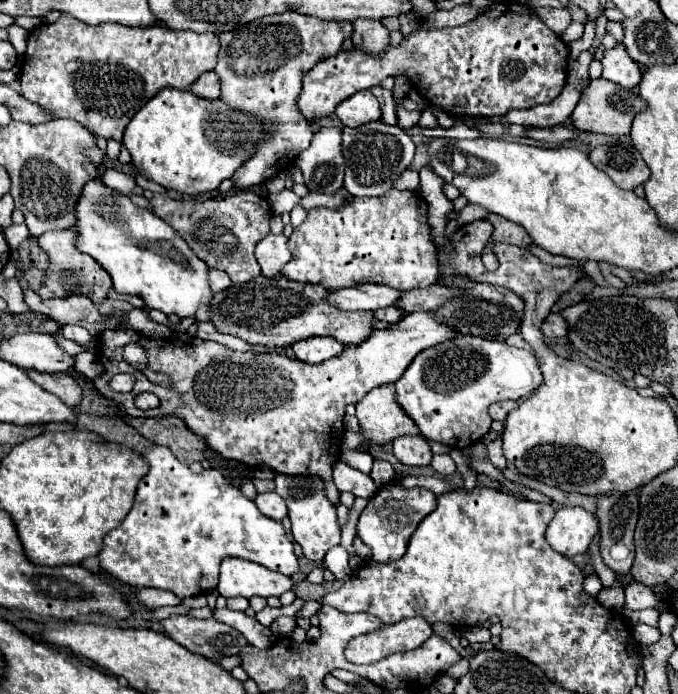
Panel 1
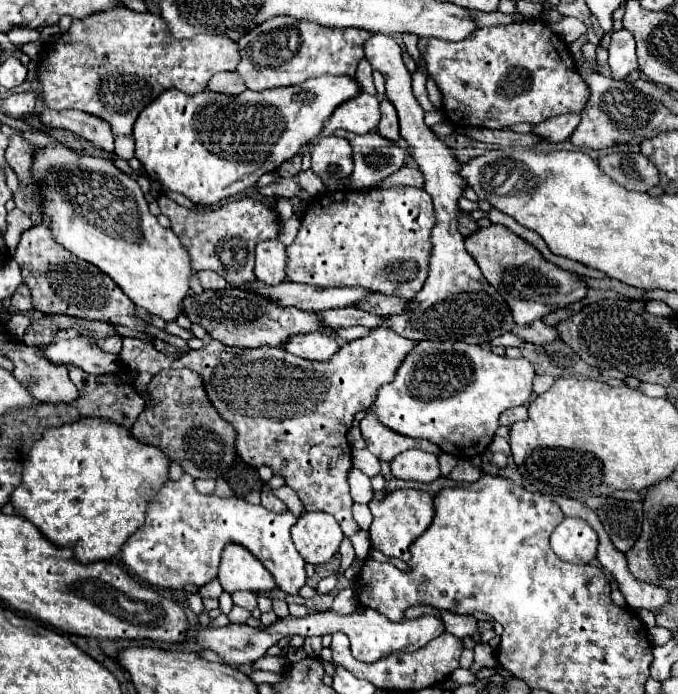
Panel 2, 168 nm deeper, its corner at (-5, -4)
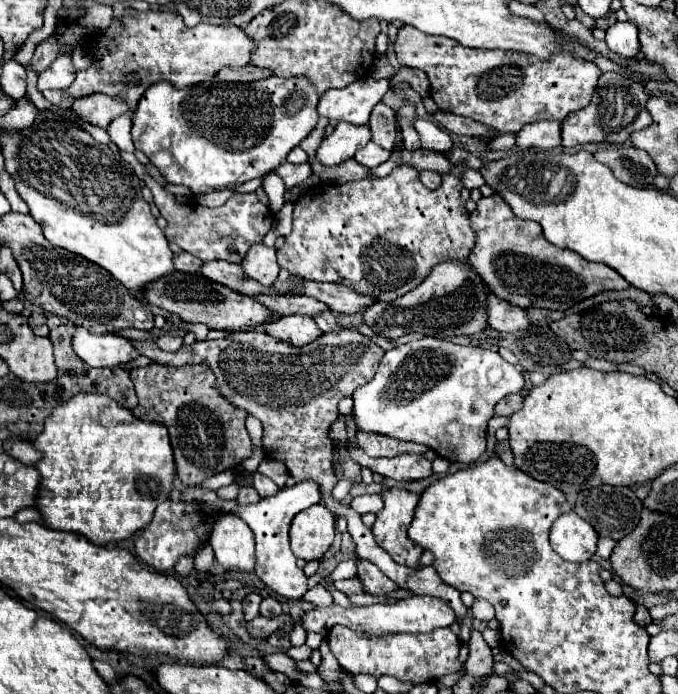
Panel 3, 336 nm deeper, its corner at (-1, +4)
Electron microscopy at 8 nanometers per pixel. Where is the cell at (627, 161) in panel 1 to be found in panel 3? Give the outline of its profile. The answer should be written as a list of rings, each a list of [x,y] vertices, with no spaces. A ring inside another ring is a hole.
[[[635,146],[599,150],[595,152],[595,158],[609,166],[617,180],[629,186],[651,186],[653,178],[659,174],[651,156]]]

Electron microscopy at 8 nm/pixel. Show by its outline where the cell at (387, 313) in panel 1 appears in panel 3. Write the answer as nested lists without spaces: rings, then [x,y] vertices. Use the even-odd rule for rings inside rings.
[[[257,296],[255,300],[261,300],[263,306],[271,308],[275,316],[289,316],[289,314],[305,314],[305,316],[315,316],[323,310],[327,310],[325,304],[319,304],[319,300],[313,300],[309,296]]]

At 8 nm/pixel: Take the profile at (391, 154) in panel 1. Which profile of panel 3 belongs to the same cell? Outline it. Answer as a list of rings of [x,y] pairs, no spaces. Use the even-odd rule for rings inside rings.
[[[369,142],[365,148],[361,148],[361,150],[355,154],[355,160],[357,160],[361,166],[365,166],[365,168],[375,168],[375,166],[387,162],[389,156],[391,156],[389,150],[379,148],[375,142]]]

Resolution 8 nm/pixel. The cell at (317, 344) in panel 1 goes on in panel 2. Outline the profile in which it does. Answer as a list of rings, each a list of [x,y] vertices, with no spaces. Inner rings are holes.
[[[301,334],[289,338],[283,348],[299,358],[327,362],[335,352],[339,352],[339,342],[331,334]]]

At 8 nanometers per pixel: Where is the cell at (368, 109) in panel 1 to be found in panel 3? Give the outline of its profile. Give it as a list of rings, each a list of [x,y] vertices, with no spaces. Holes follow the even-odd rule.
[[[357,80],[343,90],[327,90],[317,104],[319,116],[329,120],[345,120],[351,124],[367,124],[371,110],[389,90],[389,80]]]

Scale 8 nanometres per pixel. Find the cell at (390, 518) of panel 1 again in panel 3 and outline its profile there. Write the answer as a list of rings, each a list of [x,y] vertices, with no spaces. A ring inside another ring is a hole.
[[[387,488],[383,500],[385,506],[383,510],[377,512],[377,520],[371,528],[377,544],[383,550],[387,550],[387,554],[397,564],[419,568],[419,558],[423,554],[423,548],[419,548],[419,544],[415,544],[407,536],[419,496],[405,492],[401,488]]]

